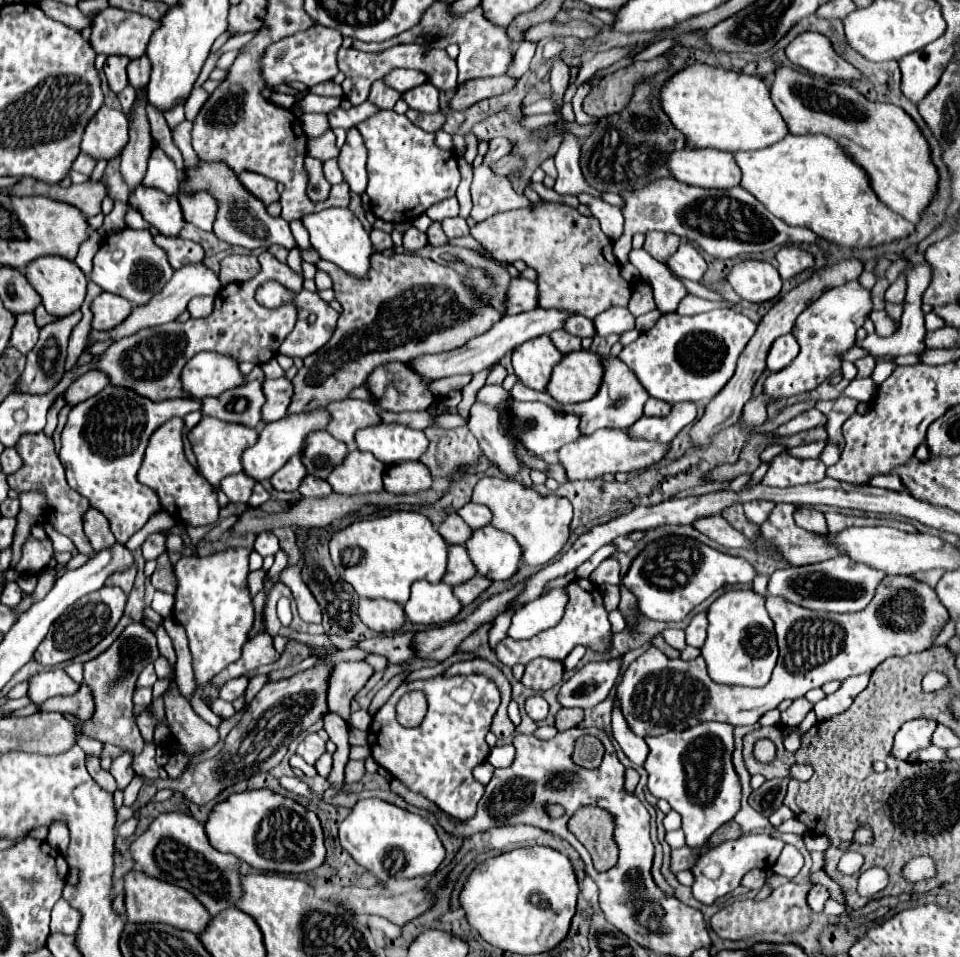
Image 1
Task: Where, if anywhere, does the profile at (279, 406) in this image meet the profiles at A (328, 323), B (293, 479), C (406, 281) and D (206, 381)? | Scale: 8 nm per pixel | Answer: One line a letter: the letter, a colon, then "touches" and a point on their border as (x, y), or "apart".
A: apart
B: apart
C: touches (290, 398)
D: apart

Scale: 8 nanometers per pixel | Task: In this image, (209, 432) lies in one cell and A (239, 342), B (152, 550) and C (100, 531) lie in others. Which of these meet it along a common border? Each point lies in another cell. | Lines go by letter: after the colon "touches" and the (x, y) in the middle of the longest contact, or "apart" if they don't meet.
A: apart
B: apart
C: apart

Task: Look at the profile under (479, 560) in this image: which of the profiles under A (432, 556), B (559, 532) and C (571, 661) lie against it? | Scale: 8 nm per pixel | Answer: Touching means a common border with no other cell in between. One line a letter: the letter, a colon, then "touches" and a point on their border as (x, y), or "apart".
A: apart
B: touches (511, 536)
C: apart

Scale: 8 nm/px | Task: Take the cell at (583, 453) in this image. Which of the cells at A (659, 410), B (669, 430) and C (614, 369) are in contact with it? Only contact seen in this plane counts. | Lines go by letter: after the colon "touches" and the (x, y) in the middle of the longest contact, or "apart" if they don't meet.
A: apart
B: touches (646, 438)
C: touches (604, 427)

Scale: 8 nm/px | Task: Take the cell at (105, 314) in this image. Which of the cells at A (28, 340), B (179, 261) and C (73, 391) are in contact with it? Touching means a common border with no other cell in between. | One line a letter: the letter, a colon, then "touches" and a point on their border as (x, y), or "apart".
A: apart
B: apart
C: apart

